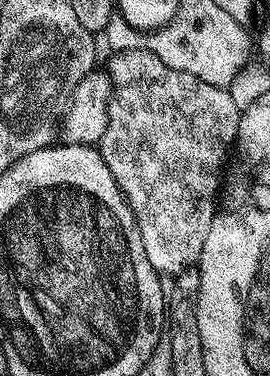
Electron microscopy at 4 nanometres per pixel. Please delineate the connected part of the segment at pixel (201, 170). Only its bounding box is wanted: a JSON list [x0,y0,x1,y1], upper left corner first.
[100,47,240,275]

